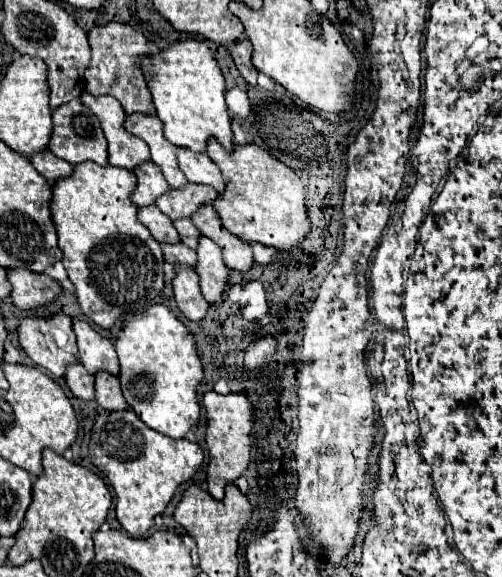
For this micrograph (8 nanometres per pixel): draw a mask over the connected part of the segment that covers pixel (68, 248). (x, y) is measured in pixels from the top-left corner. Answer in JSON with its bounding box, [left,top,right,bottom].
[51,161,163,327]

